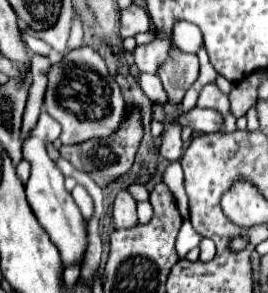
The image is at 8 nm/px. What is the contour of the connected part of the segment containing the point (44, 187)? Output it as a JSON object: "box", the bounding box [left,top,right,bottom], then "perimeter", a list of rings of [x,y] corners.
{"box":[22,111,88,267],"perimeter":[[[42,111],[38,117],[38,123],[32,127],[32,131],[28,133],[28,137],[22,143],[24,159],[32,167],[32,175],[26,183],[26,197],[28,197],[28,203],[36,215],[38,223],[48,233],[52,243],[58,247],[64,267],[70,267],[70,265],[82,265],[86,249],[88,249],[88,233],[86,233],[86,219],[82,219],[78,205],[74,203],[72,195],[64,189],[62,171],[56,167],[56,163],[52,163],[52,159],[48,157],[48,151],[46,151],[46,145],[56,141],[58,135],[60,135],[60,125],[54,119],[50,119],[50,115],[46,115],[46,111]]]}

